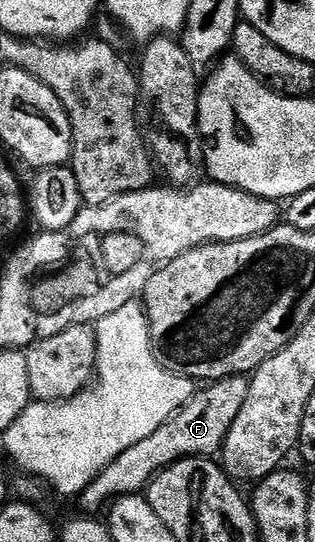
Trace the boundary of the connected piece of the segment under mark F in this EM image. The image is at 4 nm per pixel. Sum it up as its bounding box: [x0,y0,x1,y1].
[79,377,249,515]

